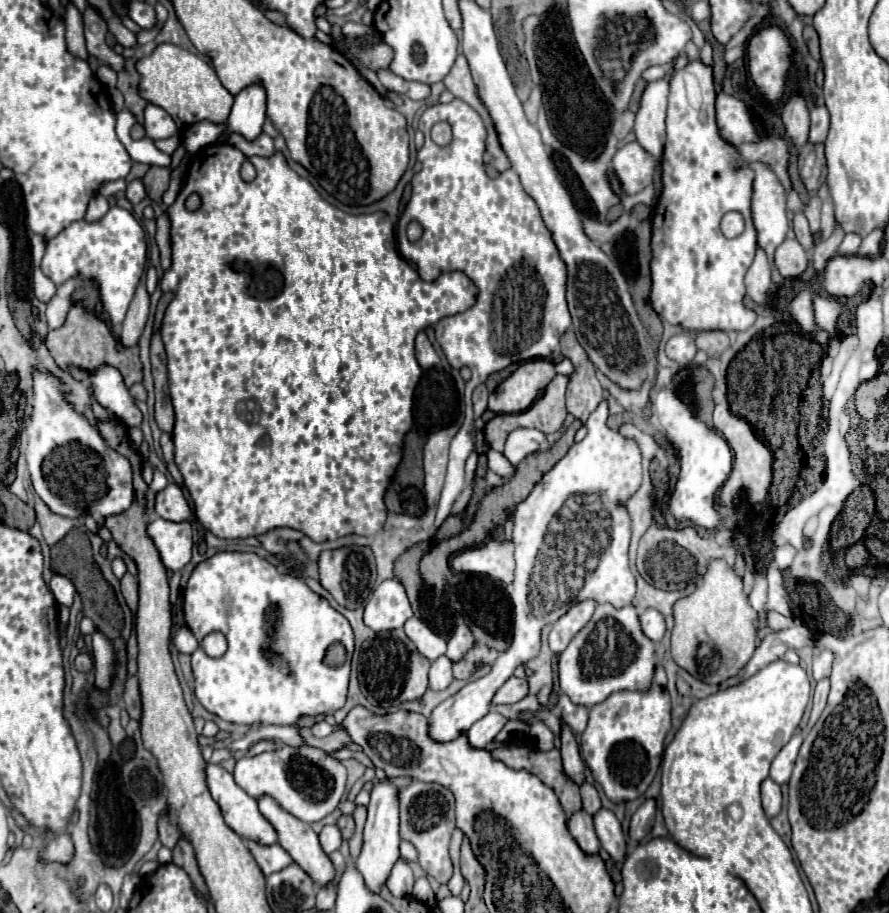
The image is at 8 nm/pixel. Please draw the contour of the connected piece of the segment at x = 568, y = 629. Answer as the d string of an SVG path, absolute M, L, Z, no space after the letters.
M584 600L584 602L576 604L576 606L572 606L570 612L564 614L552 626L552 632L550 632L550 638L548 638L552 652L560 654L568 646L568 642L588 624L588 618L592 618L594 606L596 604L592 600Z

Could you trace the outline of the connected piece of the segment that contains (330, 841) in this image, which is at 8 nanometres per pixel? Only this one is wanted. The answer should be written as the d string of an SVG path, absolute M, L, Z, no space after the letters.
M324 826L324 828L320 830L318 838L320 838L320 846L322 846L322 850L324 850L326 854L338 850L340 844L342 844L342 836L340 836L338 826Z

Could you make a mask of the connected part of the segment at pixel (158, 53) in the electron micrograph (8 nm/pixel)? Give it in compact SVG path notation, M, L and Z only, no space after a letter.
M158 44L150 56L144 56L136 62L136 70L140 74L138 94L148 104L164 108L180 128L200 120L220 124L230 114L234 96L222 86L214 68L176 44Z

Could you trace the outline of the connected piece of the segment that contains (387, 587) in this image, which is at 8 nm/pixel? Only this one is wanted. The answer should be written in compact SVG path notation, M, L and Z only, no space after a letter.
M398 578L384 580L372 594L364 610L364 624L374 632L402 628L412 616L412 608L406 590Z

